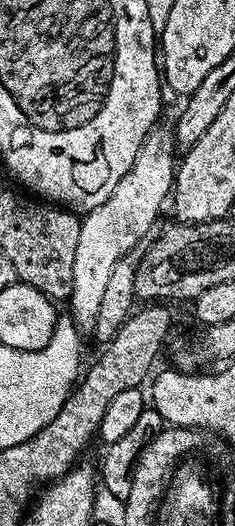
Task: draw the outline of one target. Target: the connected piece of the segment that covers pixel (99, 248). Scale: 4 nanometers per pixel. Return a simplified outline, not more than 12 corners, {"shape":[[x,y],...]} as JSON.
{"shape":[[163,126],[81,219],[70,315],[96,331],[110,273],[174,187]]}

